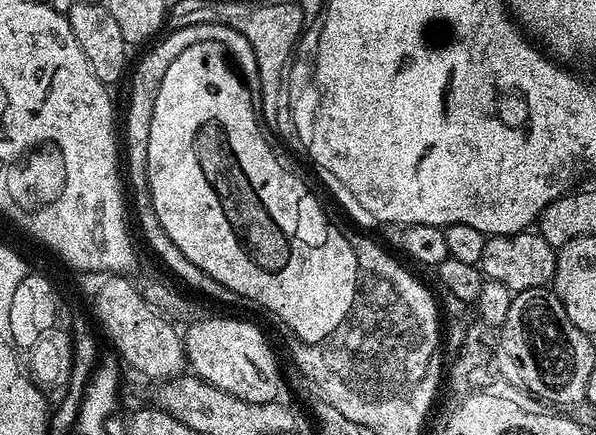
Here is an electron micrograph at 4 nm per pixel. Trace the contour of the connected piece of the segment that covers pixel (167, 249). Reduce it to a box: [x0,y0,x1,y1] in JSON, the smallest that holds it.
[122,22,261,298]

